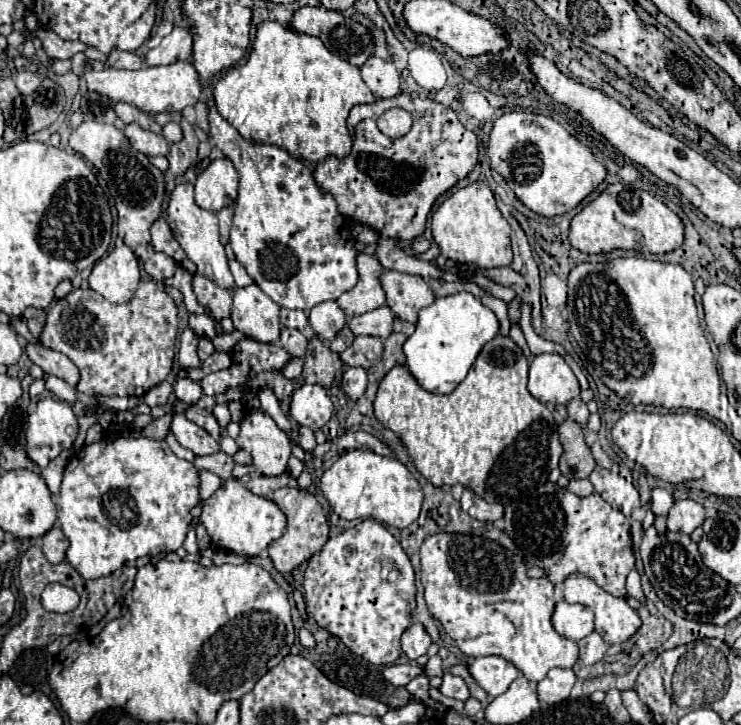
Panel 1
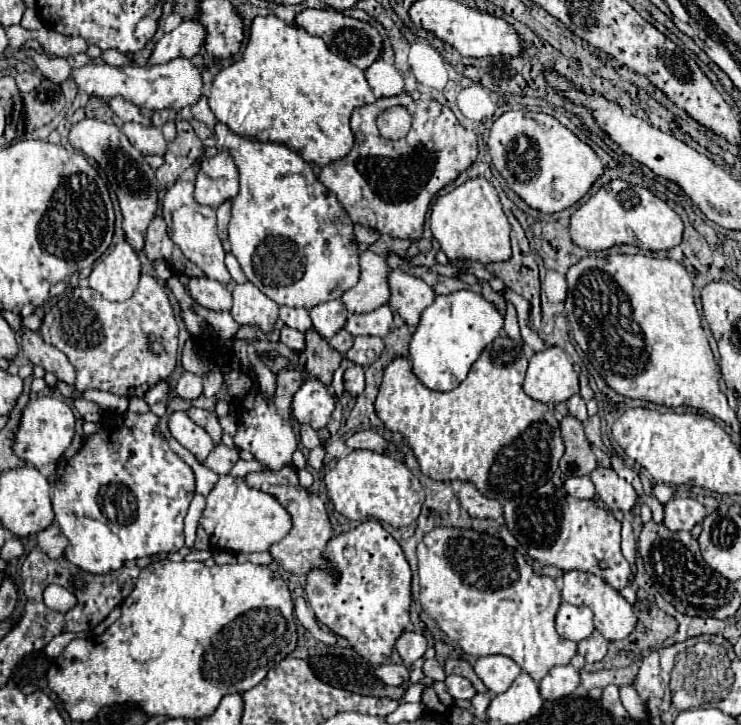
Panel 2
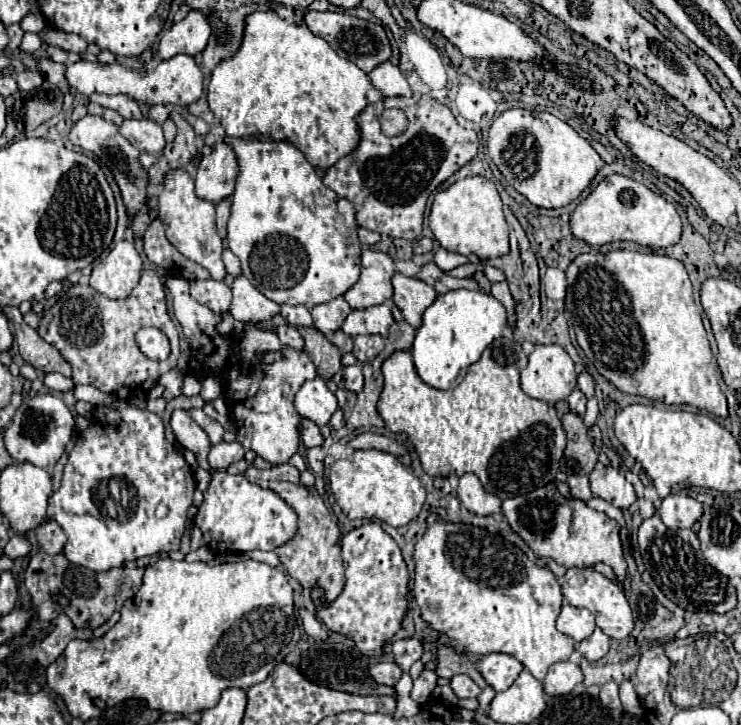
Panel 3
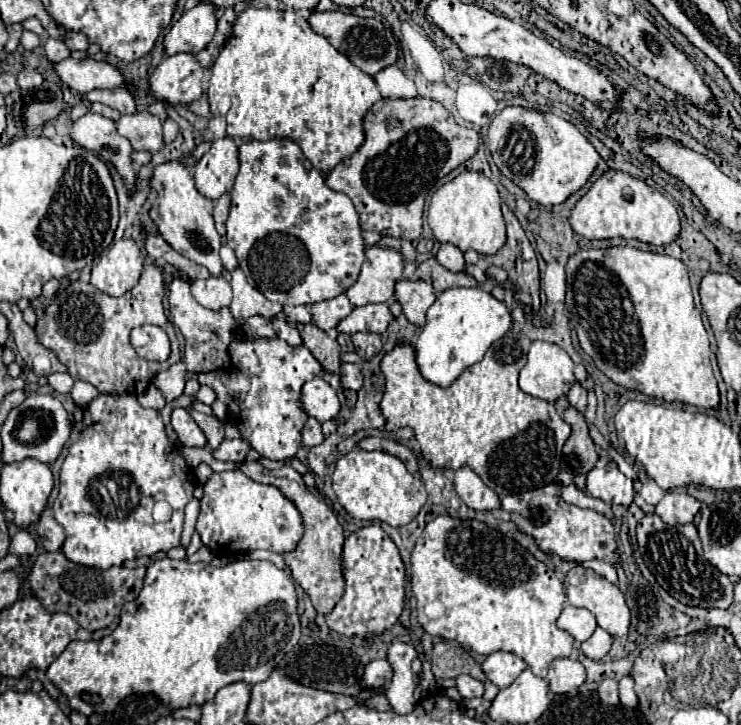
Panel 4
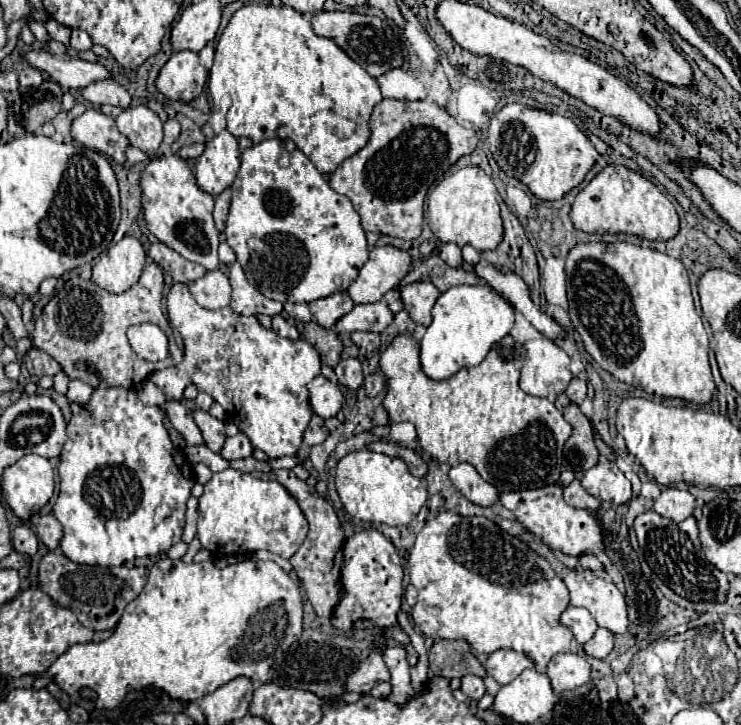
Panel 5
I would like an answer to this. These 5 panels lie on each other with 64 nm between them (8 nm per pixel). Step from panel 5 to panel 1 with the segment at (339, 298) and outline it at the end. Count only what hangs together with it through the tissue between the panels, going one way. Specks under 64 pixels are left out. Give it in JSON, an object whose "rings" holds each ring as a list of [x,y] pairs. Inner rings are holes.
{"rings":[[[328,300],[314,306],[308,312],[308,320],[316,336],[320,336],[324,342],[330,342],[344,328],[346,314],[340,310],[336,300]]]}

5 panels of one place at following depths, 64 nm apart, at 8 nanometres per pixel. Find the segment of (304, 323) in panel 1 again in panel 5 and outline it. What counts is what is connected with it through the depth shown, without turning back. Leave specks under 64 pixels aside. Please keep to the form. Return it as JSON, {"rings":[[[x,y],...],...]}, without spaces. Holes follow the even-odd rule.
{"rings":[[[286,302],[284,304],[284,312],[294,318],[294,320],[300,320],[300,322],[308,322],[312,318],[310,310],[308,310],[308,304],[306,302],[300,302],[300,304],[294,304],[294,302]]]}

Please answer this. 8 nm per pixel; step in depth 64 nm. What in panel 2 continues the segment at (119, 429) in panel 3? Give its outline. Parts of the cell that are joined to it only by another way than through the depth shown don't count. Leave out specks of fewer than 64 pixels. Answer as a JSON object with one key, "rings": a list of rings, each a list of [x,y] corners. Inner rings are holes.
{"rings":[[[126,412],[122,418],[108,418],[68,460],[64,476],[58,486],[54,486],[52,508],[56,524],[68,538],[64,556],[78,568],[92,574],[106,574],[128,560],[160,552],[178,552],[184,546],[184,516],[194,496],[194,474],[192,468],[170,450],[158,424],[160,418],[152,412]]]}

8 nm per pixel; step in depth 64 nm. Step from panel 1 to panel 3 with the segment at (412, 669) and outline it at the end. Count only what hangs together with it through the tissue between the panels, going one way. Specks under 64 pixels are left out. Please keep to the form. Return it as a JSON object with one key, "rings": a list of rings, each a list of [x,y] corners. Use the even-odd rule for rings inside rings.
{"rings":[[[378,662],[378,664],[370,666],[370,676],[376,684],[392,686],[400,678],[400,668],[396,668],[396,664],[392,664],[392,662]]]}

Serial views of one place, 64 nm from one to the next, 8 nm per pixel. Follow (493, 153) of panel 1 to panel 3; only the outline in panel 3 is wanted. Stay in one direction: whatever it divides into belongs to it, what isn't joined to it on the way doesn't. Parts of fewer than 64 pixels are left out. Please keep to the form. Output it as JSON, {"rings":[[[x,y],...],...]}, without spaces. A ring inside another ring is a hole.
{"rings":[[[510,108],[492,122],[488,154],[502,176],[540,208],[562,208],[570,204],[604,166],[598,152],[572,126],[552,114],[536,114],[522,108]]]}

